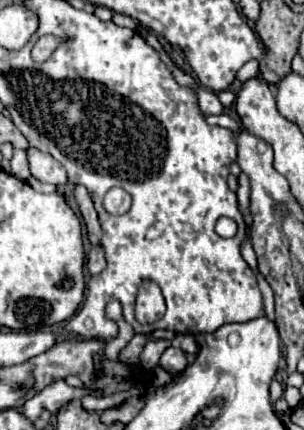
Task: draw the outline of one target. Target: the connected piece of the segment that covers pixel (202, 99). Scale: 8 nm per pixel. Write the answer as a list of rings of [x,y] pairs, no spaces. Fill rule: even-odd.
[[[200,89],[198,91],[198,105],[204,115],[220,115],[224,111],[222,103],[218,101],[218,95],[210,89]]]

